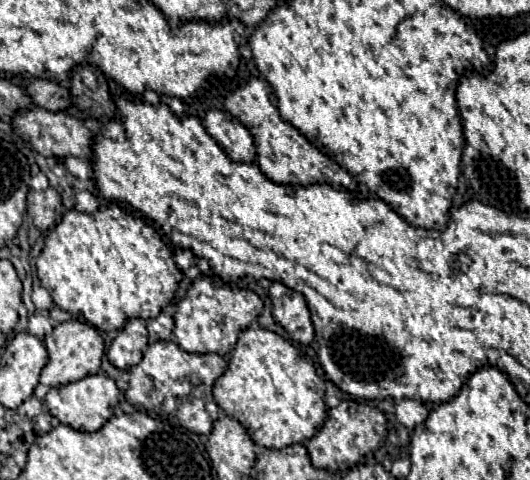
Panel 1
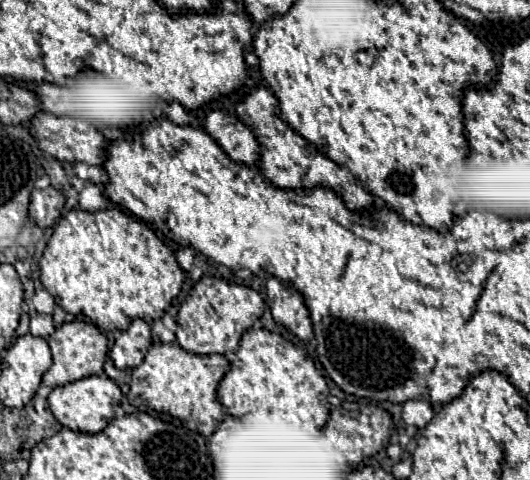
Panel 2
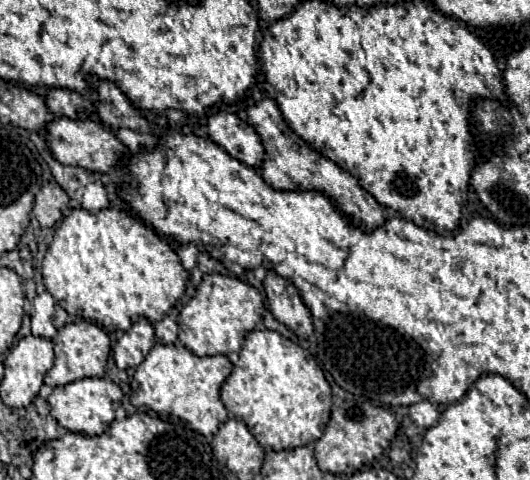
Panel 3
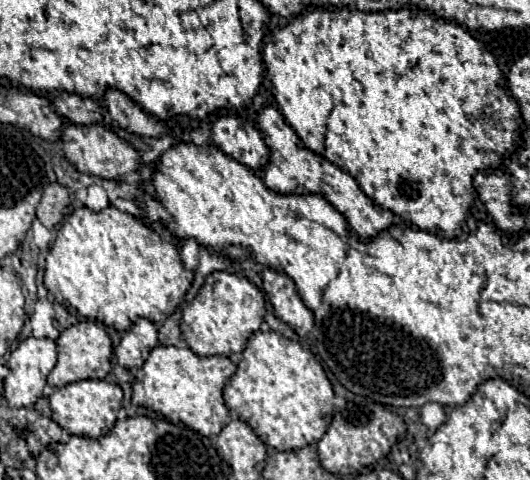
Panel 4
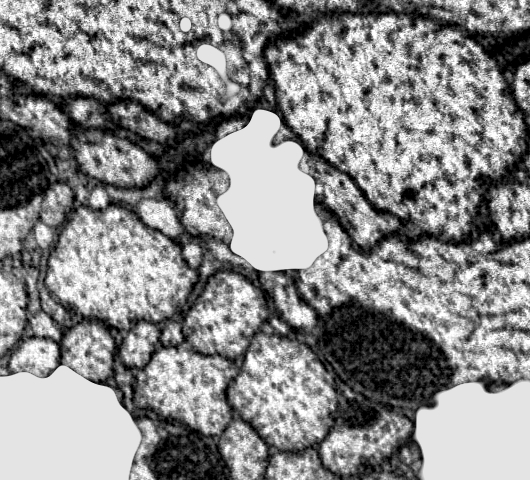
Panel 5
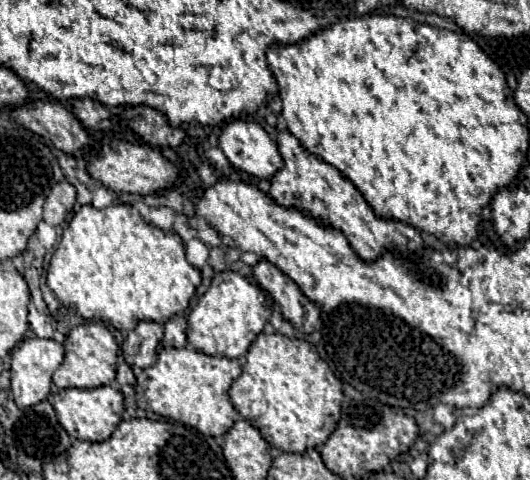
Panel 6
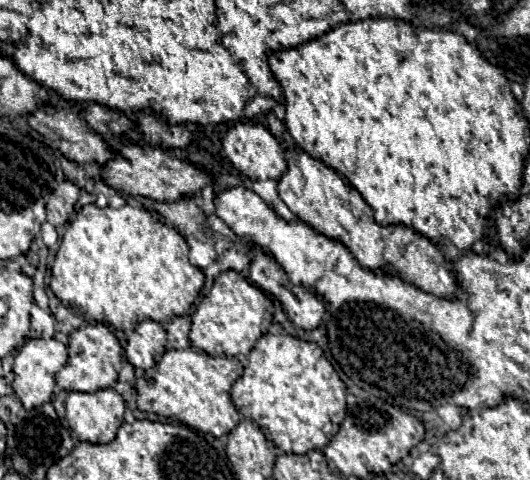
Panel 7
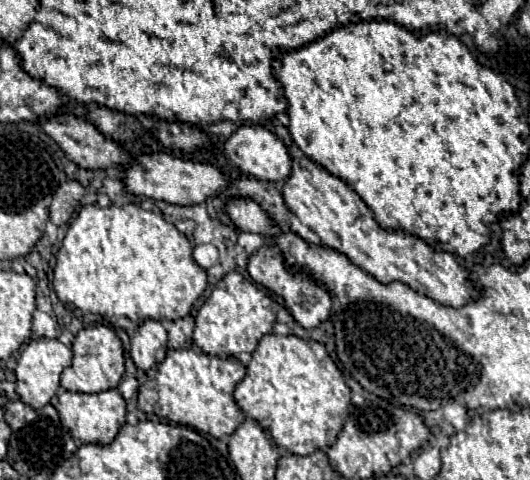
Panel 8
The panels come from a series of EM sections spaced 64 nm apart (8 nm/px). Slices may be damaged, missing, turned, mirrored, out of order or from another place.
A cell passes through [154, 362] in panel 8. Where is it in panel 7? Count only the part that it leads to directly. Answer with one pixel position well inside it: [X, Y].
[146, 345]

